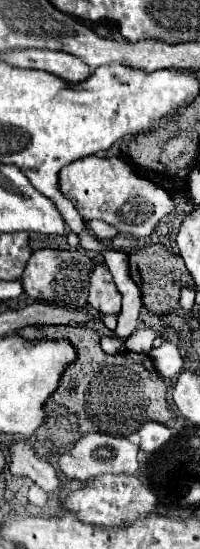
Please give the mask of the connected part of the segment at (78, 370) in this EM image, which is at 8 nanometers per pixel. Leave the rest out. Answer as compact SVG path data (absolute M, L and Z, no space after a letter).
M30 325L16 331L26 339L68 339L74 343L78 351L78 361L70 365L60 381L60 387L52 395L56 403L68 407L78 417L80 433L108 433L128 437L138 431L138 427L146 421L158 421L168 429L180 431L184 427L184 419L176 415L166 401L166 383L156 373L150 357L138 353L116 353L106 355L100 349L100 337L96 331L76 325Z

